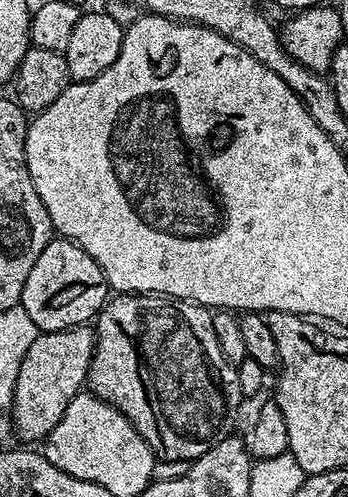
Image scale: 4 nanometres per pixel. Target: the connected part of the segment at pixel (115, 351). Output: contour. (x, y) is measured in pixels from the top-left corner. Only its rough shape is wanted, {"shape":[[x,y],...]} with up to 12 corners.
{"shape":[[115,295],[90,392],[160,462],[232,436],[245,401],[213,316]]}

